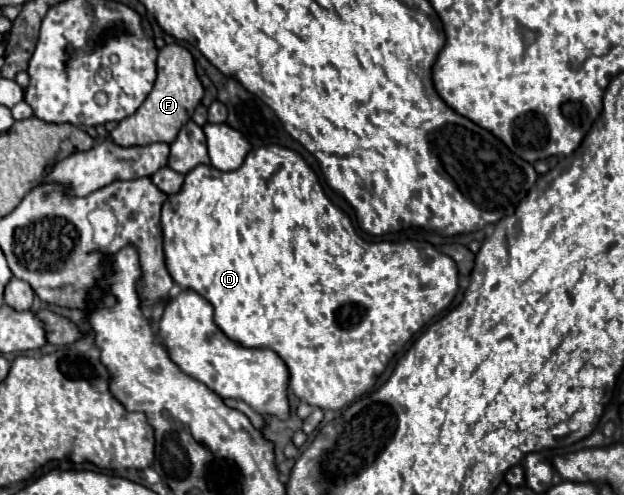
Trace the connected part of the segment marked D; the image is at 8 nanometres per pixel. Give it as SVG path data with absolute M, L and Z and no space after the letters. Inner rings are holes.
M264 145L258 149L252 149L242 167L222 173L214 169L212 165L198 165L190 173L186 173L184 185L178 193L168 195L166 203L162 205L162 233L164 233L164 255L166 255L166 267L176 279L176 283L186 291L192 289L198 295L202 295L206 301L214 307L216 325L236 343L244 347L268 347L276 351L284 363L290 369L290 389L292 393L306 401L312 407L320 409L342 409L362 393L374 387L378 375L386 369L388 361L404 349L404 345L418 333L424 325L428 325L436 315L440 315L454 299L458 291L458 269L456 263L436 251L434 245L426 241L364 241L358 231L354 229L350 217L338 209L324 193L316 173L306 165L306 161L292 149L280 147L280 145ZM254 205L266 205L268 215L264 223L256 223Z

